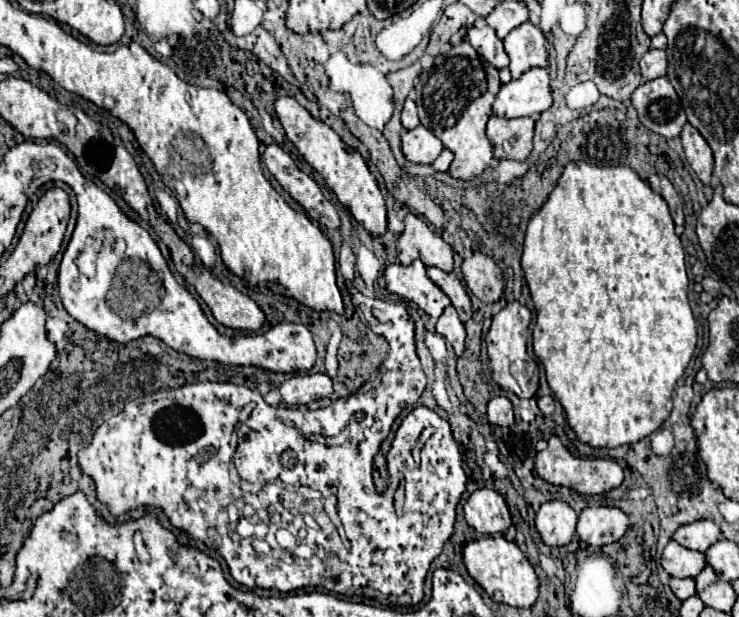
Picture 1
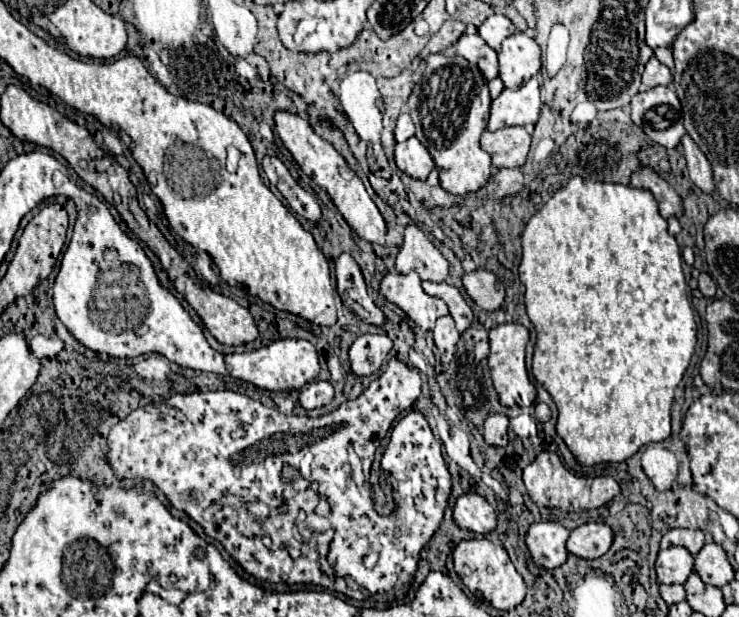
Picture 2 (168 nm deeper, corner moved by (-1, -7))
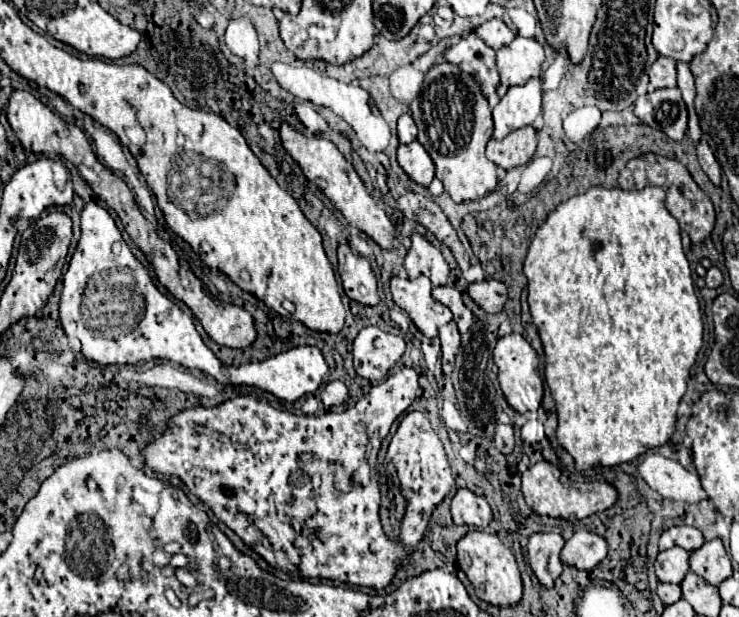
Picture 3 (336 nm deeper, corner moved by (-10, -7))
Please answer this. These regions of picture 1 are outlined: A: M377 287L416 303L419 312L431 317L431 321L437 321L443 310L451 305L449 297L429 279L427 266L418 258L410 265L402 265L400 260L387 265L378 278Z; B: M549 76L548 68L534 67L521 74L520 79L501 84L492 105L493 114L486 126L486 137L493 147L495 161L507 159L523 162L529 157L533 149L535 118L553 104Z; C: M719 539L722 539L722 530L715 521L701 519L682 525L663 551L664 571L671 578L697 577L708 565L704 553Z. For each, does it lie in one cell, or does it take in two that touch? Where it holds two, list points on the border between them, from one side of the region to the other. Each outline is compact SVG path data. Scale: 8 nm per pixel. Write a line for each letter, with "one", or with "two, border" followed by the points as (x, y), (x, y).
A: one
B: two, border (493, 114), (505, 118), (528, 115), (535, 117)
C: two, border (671, 538), (692, 550), (699, 550), (703, 554)

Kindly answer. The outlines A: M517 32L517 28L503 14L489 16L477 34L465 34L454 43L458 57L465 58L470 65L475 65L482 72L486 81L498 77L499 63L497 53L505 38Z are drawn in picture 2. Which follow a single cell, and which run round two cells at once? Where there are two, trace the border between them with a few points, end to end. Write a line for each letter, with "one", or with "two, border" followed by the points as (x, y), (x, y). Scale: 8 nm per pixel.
A: two, border (477, 34), (486, 44), (496, 53)

